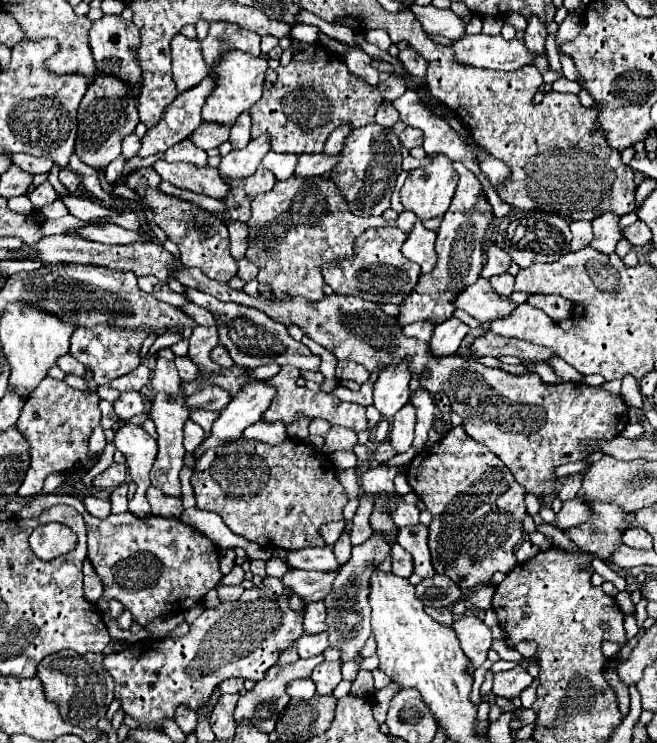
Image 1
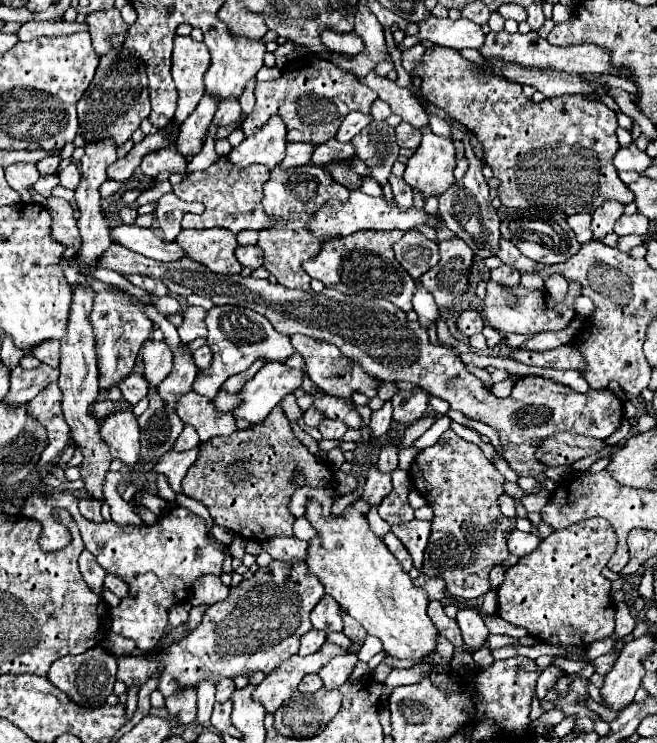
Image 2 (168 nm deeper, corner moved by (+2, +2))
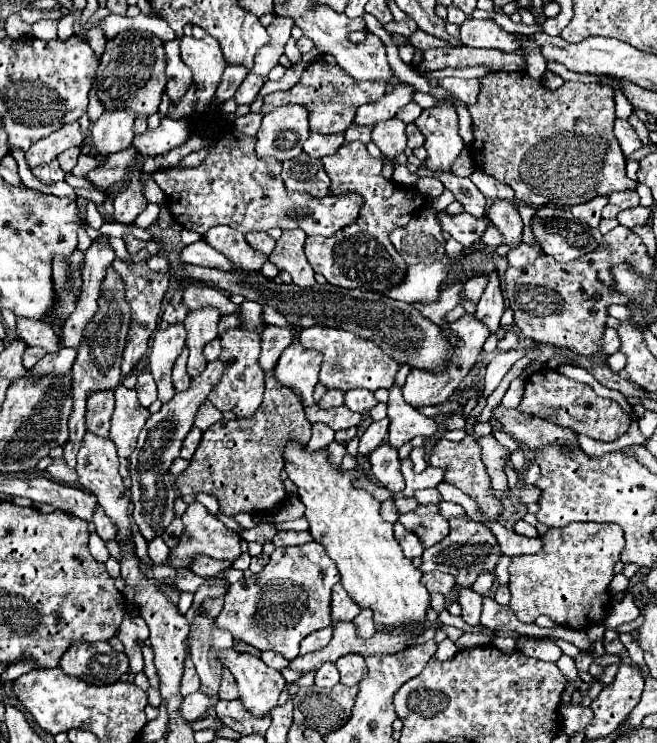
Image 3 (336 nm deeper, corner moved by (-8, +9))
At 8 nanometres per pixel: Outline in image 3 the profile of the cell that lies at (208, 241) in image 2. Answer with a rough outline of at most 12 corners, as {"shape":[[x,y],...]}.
{"shape":[[226,225],[204,235],[216,251],[246,271],[268,261],[244,235]]}

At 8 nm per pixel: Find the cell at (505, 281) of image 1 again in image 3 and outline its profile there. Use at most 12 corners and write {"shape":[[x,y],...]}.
{"shape":[[540,241],[510,249],[510,267],[524,267],[542,253]]}

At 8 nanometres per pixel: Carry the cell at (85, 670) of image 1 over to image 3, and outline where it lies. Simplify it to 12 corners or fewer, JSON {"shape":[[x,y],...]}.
{"shape":[[78,643],[60,669],[88,685],[128,673],[128,657],[110,643]]}

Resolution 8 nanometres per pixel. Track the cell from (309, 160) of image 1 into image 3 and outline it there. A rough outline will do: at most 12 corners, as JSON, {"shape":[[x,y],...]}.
{"shape":[[352,123],[346,129],[346,143],[370,143],[368,125]]}

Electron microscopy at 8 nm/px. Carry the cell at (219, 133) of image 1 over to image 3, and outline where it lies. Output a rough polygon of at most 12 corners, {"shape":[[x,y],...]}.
{"shape":[[248,73],[236,91],[238,105],[250,105],[260,87],[262,77]]}

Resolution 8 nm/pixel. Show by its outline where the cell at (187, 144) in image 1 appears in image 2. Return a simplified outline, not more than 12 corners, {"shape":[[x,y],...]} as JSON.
{"shape":[[204,94],[180,124],[176,152],[194,156],[216,112],[216,98]]}

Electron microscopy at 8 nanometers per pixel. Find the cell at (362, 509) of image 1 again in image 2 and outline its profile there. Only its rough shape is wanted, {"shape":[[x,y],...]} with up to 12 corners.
{"shape":[[370,468],[362,500],[374,508],[392,490],[390,474]]}

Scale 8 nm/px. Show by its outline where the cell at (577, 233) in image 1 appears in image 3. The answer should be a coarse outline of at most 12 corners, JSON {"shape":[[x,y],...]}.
{"shape":[[594,197],[570,209],[576,219],[598,227],[608,197]]}

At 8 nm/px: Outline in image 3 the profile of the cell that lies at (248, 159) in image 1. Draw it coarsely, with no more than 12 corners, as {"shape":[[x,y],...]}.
{"shape":[[284,105],[262,119],[258,157],[298,157],[310,137],[306,107]]}

